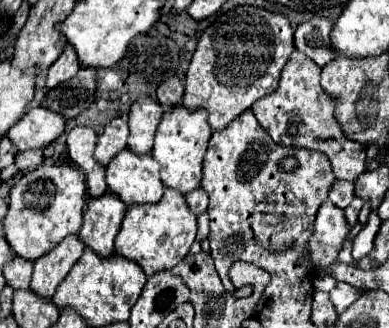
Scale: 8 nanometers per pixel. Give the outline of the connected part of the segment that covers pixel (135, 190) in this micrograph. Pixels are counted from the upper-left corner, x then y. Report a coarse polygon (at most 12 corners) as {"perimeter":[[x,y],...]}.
{"perimeter":[[127,148],[107,166],[107,186],[127,208],[165,192],[155,160]]}

